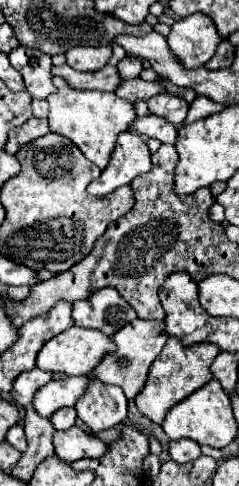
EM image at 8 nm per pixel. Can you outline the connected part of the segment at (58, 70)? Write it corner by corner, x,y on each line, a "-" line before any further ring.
68,64
64,66
54,66
52,76
62,76
72,88
76,90
102,90
102,92
114,92
114,88
120,82
118,70
110,64
96,72
78,72
70,68

